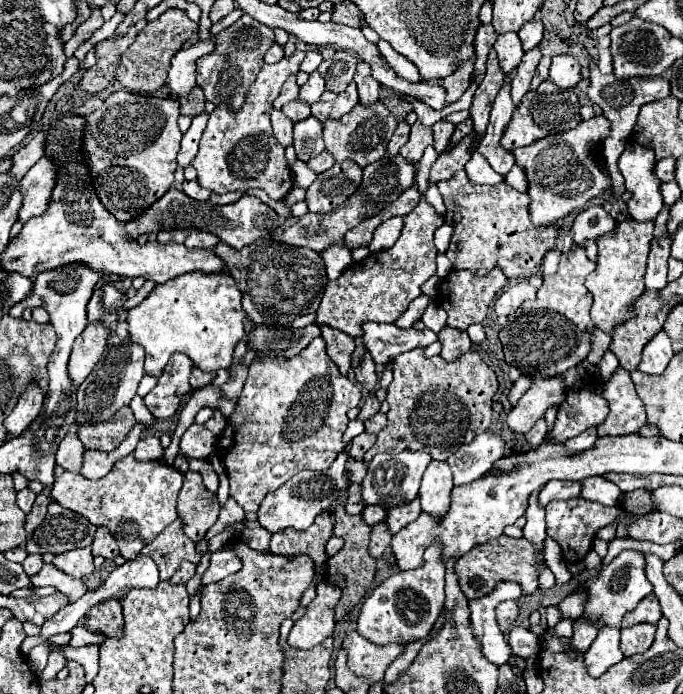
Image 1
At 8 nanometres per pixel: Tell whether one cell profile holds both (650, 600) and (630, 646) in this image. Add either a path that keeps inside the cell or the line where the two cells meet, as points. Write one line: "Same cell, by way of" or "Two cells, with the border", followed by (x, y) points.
Two cells, with the border (623, 628), (632, 627), (636, 624), (643, 623), (656, 625)

